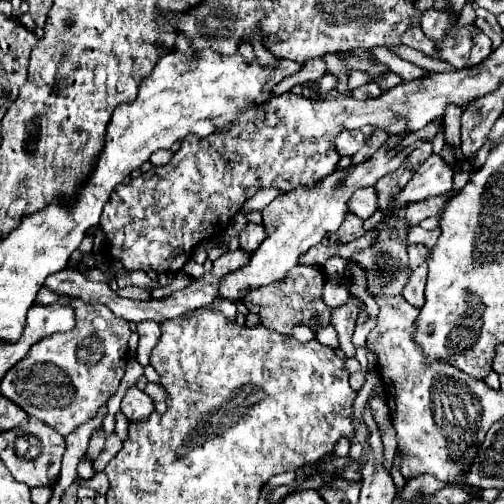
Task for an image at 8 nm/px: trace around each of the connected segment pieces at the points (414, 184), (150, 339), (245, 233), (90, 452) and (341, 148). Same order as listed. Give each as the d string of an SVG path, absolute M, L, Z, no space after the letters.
M432 154L412 176L408 186L400 190L394 206L406 202L420 202L426 200L428 196L442 196L452 190L452 178L454 168L440 154Z
M144 320L138 324L138 334L140 334L140 344L138 344L138 352L136 352L136 360L142 366L148 366L150 362L150 352L156 346L156 340L160 336L160 324L154 320Z
M248 224L242 232L240 232L240 248L246 252L256 250L256 246L260 246L260 242L264 240L264 226L262 224Z
M100 426L100 428L96 428L94 434L90 436L90 444L88 444L88 450L86 450L86 458L88 458L90 462L94 462L94 460L100 456L100 452L104 450L104 442L106 442L106 432L104 432L102 426Z
M364 126L364 128L360 128L360 130L342 130L342 132L334 138L334 146L336 146L336 150L338 150L340 156L352 156L352 154L356 154L356 152L364 146L366 138L368 138L372 132L374 132L372 126Z

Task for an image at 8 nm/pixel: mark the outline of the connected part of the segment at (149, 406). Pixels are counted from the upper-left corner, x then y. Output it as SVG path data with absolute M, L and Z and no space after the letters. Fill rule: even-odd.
M132 386L126 392L126 396L122 398L122 414L130 422L134 422L134 420L146 420L146 418L150 418L152 412L154 412L154 400L146 392L138 390L136 386Z

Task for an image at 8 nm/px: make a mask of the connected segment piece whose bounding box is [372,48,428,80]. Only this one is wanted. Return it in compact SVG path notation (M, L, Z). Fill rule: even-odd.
M376 48L372 54L376 56L376 60L380 60L382 64L386 64L394 74L398 74L398 76L404 78L404 80L416 80L416 78L422 78L424 74L428 74L428 72L424 72L422 68L410 64L408 60L400 58L398 54L394 54L394 52L390 52L390 50Z

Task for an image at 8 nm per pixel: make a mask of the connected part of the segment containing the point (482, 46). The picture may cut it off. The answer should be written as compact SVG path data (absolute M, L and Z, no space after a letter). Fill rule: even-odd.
M476 28L476 34L474 34L472 42L474 42L474 46L472 46L472 52L470 52L468 66L474 66L476 62L482 62L492 52L492 42L480 28Z

